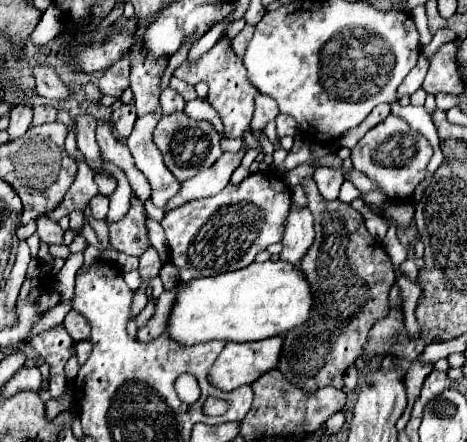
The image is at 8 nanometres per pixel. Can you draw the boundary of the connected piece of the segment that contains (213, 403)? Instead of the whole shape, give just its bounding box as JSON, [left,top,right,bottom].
[203,396,229,416]

